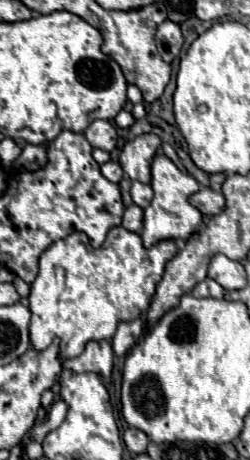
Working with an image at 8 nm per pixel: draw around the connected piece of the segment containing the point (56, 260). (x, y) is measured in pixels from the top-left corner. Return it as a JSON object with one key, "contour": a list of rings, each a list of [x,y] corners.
{"contour":[[[123,226],[109,230],[103,246],[93,248],[83,232],[73,232],[67,238],[57,240],[39,260],[39,276],[31,284],[29,308],[31,308],[31,346],[43,350],[51,344],[53,336],[61,338],[61,358],[79,356],[89,340],[111,340],[117,324],[141,318],[151,304],[155,286],[163,276],[165,264],[177,254],[175,240],[161,240],[151,248],[143,246],[137,232],[129,232]]]}

